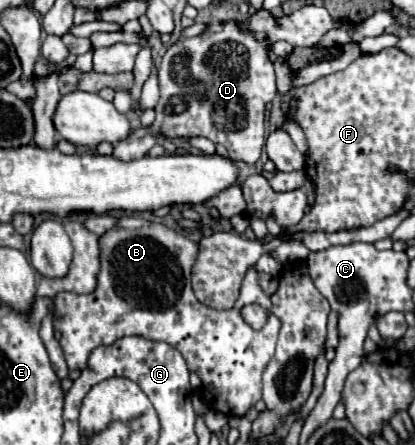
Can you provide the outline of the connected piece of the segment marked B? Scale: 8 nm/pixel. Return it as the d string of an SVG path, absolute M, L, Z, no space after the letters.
M120 217L114 229L106 231L100 237L100 271L98 285L90 294L76 294L62 291L56 295L56 315L54 329L62 333L60 347L64 349L64 357L70 369L82 371L86 367L86 359L98 345L112 345L116 339L126 335L140 335L152 341L166 341L176 347L188 363L190 371L196 371L202 379L204 399L212 411L220 411L228 417L244 415L260 397L262 397L262 373L268 361L274 355L276 339L280 331L280 319L276 315L268 317L268 323L262 331L254 331L248 323L244 323L240 309L246 303L258 303L264 309L270 309L270 299L262 293L258 285L258 273L250 267L244 277L240 297L236 305L228 311L216 311L202 305L190 287L190 269L196 257L196 243L180 235L176 229L166 227L164 223L154 223L140 217Z

